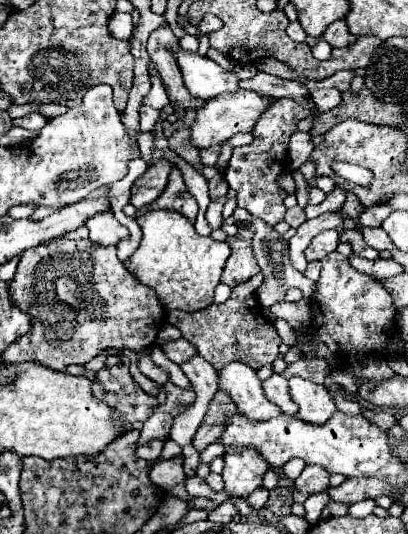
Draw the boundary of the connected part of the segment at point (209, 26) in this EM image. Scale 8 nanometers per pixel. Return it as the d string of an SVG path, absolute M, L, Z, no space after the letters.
M212 16L212 18L208 18L208 20L202 20L202 22L198 22L198 24L196 24L198 34L214 32L214 30L218 30L220 26L222 26L222 20L220 20L220 18L216 18L216 16Z

